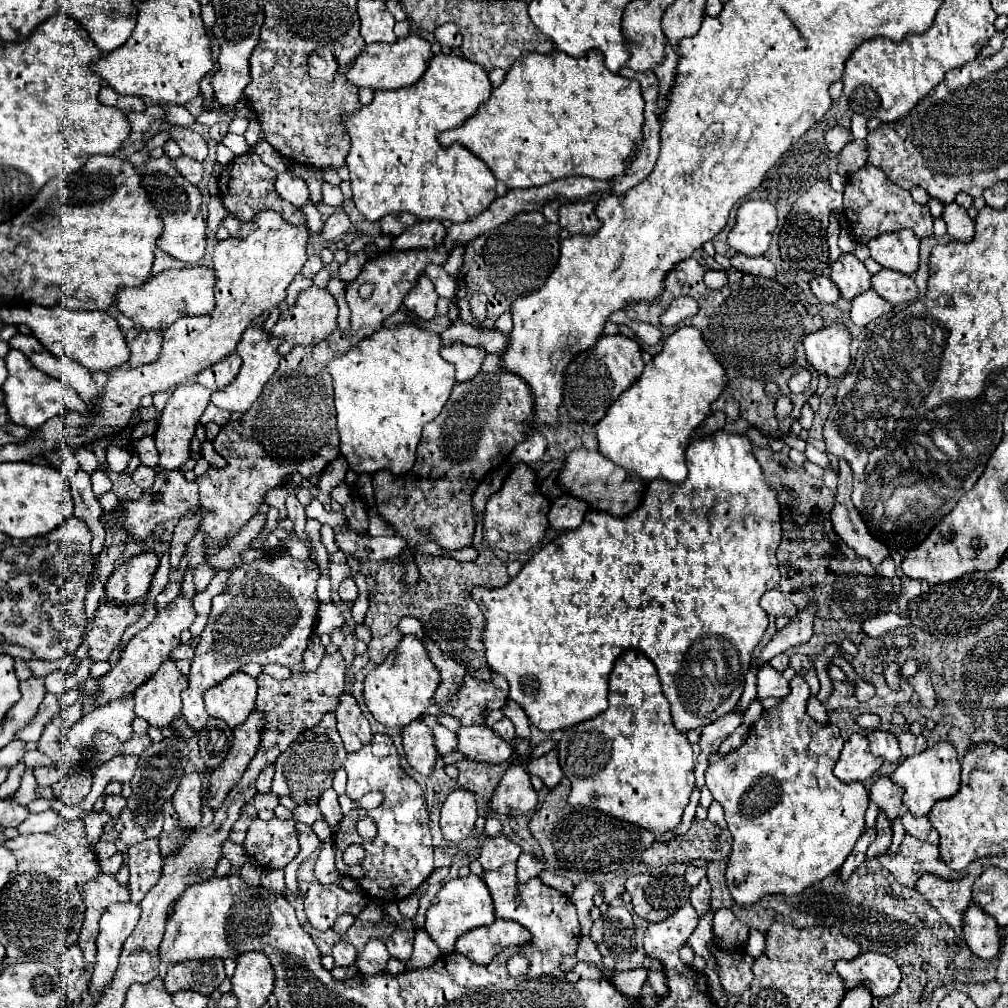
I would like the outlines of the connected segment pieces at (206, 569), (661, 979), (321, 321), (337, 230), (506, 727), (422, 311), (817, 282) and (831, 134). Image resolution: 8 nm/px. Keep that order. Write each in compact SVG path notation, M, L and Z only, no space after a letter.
M200 564L196 570L194 570L194 584L198 590L206 590L206 586L210 584L210 580L214 578L216 570L208 564Z
M650 970L648 982L650 982L650 986L656 990L656 994L658 994L660 998L666 998L666 996L668 996L668 984L666 984L666 976L664 976L662 972Z
M316 286L302 290L296 298L296 306L280 312L280 318L271 331L273 336L284 336L284 342L278 348L278 352L286 354L296 344L318 344L320 340L328 338L328 334L332 334L332 330L338 328L336 316L338 316L338 304L328 290L316 288Z
M338 208L338 210L324 222L322 238L328 240L328 242L336 242L336 240L340 240L340 238L348 232L348 228L350 228L350 218L348 218L348 214L346 214L342 208Z
M502 718L502 720L498 720L494 726L492 726L494 730L496 730L496 734L502 738L502 740L506 740L506 742L510 742L516 734L514 734L514 724L510 722L510 718Z
M420 274L414 288L406 294L404 306L412 310L416 316L420 316L422 320L432 320L436 316L436 300L438 294L434 292L432 282L428 280L426 274Z
M818 276L810 282L810 288L814 296L822 302L836 302L840 298L840 292L836 290L836 284L828 276Z
M834 126L826 132L824 140L826 140L824 144L830 152L840 152L844 148L844 144L848 144L852 140L852 134L850 134L850 130L846 130L842 126Z

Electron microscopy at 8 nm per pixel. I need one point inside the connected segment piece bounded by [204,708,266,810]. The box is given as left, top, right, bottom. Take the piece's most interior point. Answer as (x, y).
(247, 736)

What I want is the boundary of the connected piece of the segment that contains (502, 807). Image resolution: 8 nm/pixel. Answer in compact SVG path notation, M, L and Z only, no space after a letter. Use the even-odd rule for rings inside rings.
M512 760L508 770L502 774L500 784L492 796L490 806L500 814L526 814L536 806L538 794L530 784L530 776L520 760Z

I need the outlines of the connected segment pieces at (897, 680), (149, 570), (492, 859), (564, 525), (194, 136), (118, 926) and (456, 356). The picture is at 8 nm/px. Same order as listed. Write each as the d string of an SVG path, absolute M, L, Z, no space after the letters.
M888 664L884 666L884 678L886 678L886 684L892 688L892 690L900 690L900 684L902 684L902 674L900 674L900 666L898 664Z
M142 552L122 566L116 566L104 586L104 598L116 606L130 606L138 598L144 598L150 580L158 568L158 556L154 552Z
M476 830L476 834L482 838L478 860L480 860L482 868L484 868L484 872L498 870L502 864L518 860L522 848L518 844L514 844L508 836L504 836L504 834L486 836L486 834L482 834L478 830Z
M566 494L566 496L560 496L552 502L550 512L548 512L548 524L556 532L574 530L582 524L586 512L588 512L586 502L580 502L578 498L572 498Z
M172 126L170 128L170 138L182 148L182 154L202 162L208 156L208 146L206 140L192 128L184 128L184 126Z
M112 904L100 918L100 934L98 934L98 954L94 962L94 974L90 980L90 990L94 1002L100 1000L104 986L112 980L112 974L118 966L120 946L124 938L132 934L136 922L140 918L140 904Z
M452 344L452 346L442 346L440 356L456 366L456 382L466 382L480 372L486 352L478 346Z

